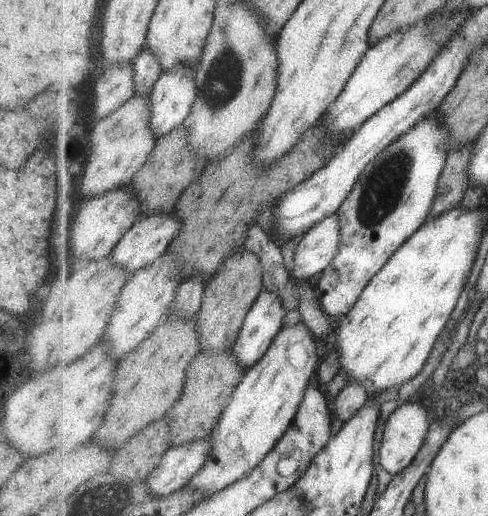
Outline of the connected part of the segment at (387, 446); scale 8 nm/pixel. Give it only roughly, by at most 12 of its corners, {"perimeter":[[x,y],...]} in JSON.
{"perimeter":[[419,400],[388,417],[381,467],[395,476],[408,467],[429,435]]}

